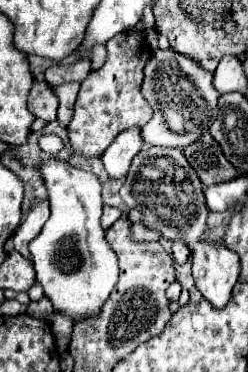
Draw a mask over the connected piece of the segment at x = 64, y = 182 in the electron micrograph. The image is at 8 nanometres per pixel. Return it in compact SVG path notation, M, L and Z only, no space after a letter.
M50 159L40 167L46 181L50 219L42 231L30 241L30 255L36 279L54 305L54 311L70 317L74 323L96 317L118 281L118 261L114 249L106 241L100 225L102 187L94 173L72 167L58 159Z

